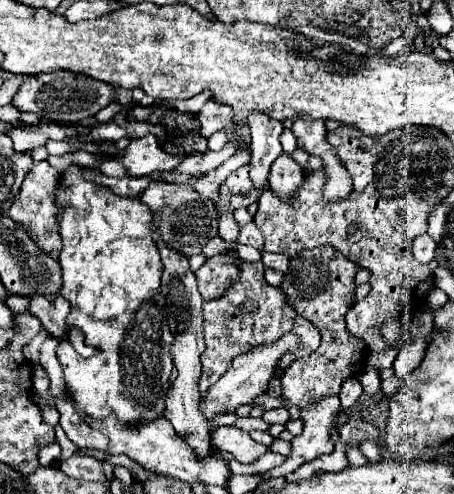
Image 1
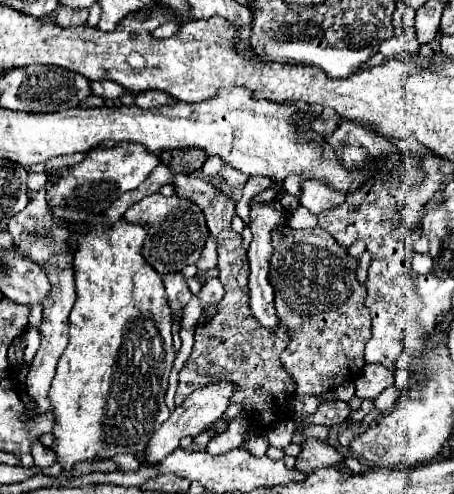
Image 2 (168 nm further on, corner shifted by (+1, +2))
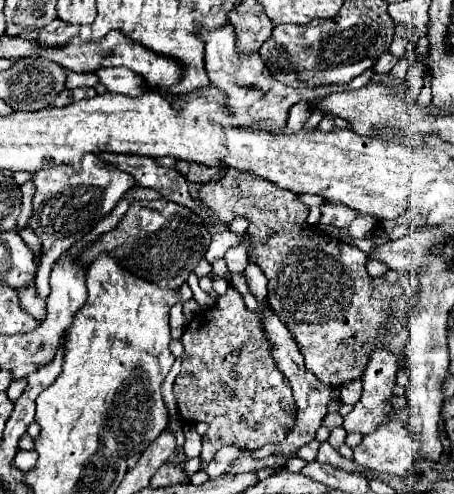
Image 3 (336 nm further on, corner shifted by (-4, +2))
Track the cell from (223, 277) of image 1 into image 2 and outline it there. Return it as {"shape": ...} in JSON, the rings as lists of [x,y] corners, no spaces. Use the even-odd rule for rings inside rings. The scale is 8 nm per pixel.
{"shape":[[[192,296],[192,300],[184,306],[184,314],[182,314],[182,328],[190,328],[194,324],[198,324],[202,316],[202,306],[200,306],[200,298]]]}

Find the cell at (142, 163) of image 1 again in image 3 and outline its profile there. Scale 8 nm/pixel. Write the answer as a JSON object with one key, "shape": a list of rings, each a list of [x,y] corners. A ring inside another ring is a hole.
{"shape":[[[99,154],[83,156],[79,170],[71,164],[61,164],[57,168],[47,168],[41,172],[35,172],[33,184],[37,188],[33,198],[33,216],[29,218],[31,228],[41,240],[43,246],[43,262],[37,270],[37,294],[41,294],[43,300],[49,296],[49,274],[53,262],[65,252],[69,246],[73,246],[81,236],[85,236],[105,214],[111,212],[111,208],[125,196],[133,186],[135,180],[131,174],[119,170],[117,166],[105,162]]]}

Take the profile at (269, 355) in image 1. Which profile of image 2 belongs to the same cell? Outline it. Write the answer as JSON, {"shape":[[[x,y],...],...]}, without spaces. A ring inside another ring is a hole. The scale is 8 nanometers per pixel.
{"shape":[[[214,382],[214,384],[210,384],[210,386],[198,388],[196,392],[192,392],[192,394],[184,400],[184,404],[178,406],[178,408],[174,410],[174,414],[170,414],[170,418],[160,426],[160,430],[154,432],[154,436],[152,436],[150,442],[148,442],[148,448],[144,450],[146,458],[144,458],[142,464],[146,464],[146,466],[156,466],[156,464],[160,464],[160,460],[164,460],[168,454],[172,454],[172,452],[178,448],[180,438],[202,434],[204,428],[206,428],[208,424],[216,422],[216,420],[222,416],[222,412],[230,406],[230,396],[234,394],[234,390],[236,390],[236,388],[234,388],[230,382]]]}

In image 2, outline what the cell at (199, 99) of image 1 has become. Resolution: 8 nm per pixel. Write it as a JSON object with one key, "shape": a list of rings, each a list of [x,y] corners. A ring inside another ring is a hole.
{"shape":[[[146,90],[146,92],[136,92],[134,94],[134,102],[136,106],[142,106],[142,108],[156,108],[160,104],[168,104],[168,102],[176,102],[174,98],[170,98],[166,92],[160,92],[160,90]]]}

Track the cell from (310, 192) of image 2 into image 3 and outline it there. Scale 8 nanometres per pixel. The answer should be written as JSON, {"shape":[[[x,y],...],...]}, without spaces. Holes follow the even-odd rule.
{"shape":[[[323,200],[321,204],[321,224],[333,224],[333,226],[349,226],[355,218],[357,218],[357,210],[341,204],[341,202],[333,202],[333,200]]]}

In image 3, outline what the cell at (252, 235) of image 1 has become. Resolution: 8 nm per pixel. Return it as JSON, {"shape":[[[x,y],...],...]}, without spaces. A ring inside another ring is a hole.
{"shape":[[[176,358],[167,378],[165,378],[162,387],[161,394],[167,410],[169,410],[169,416],[173,420],[179,420],[179,408],[177,408],[177,402],[175,401],[175,396],[173,393],[173,385],[178,372],[181,371],[181,359]]]}

